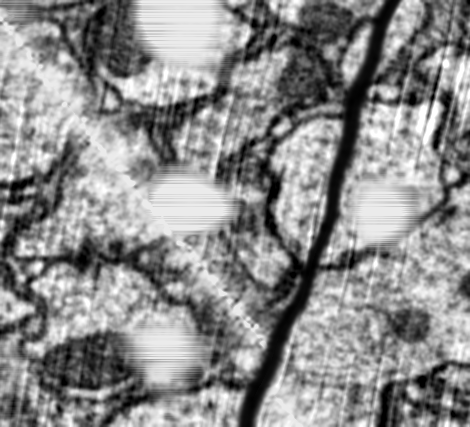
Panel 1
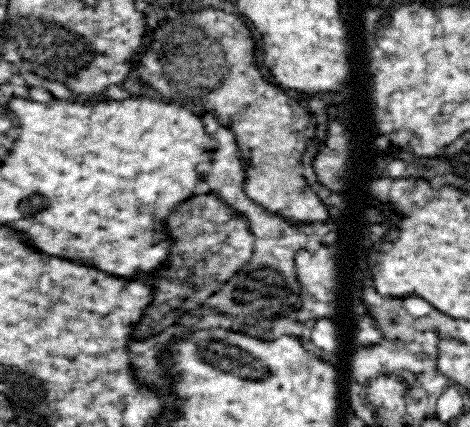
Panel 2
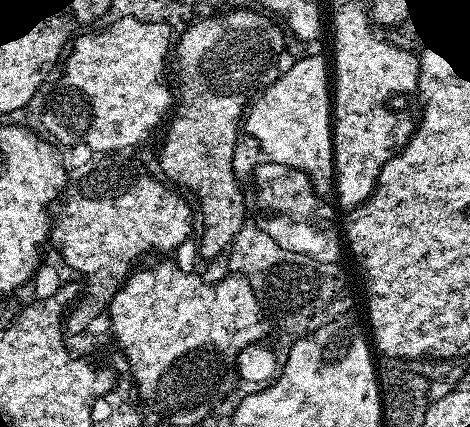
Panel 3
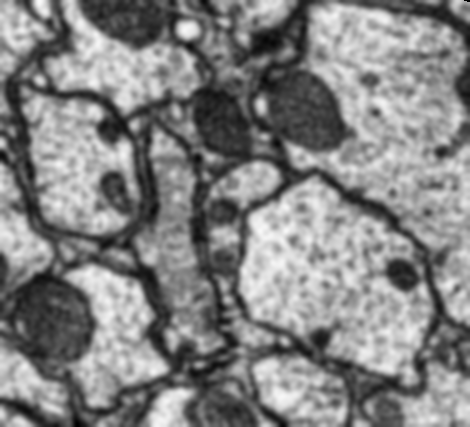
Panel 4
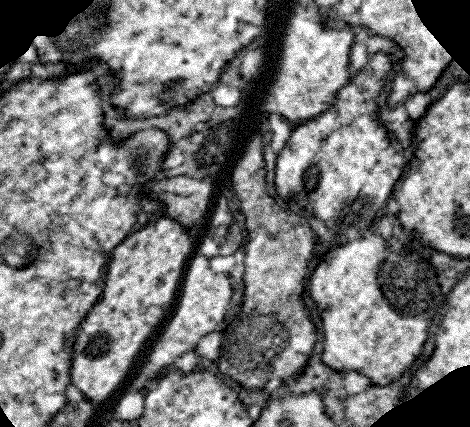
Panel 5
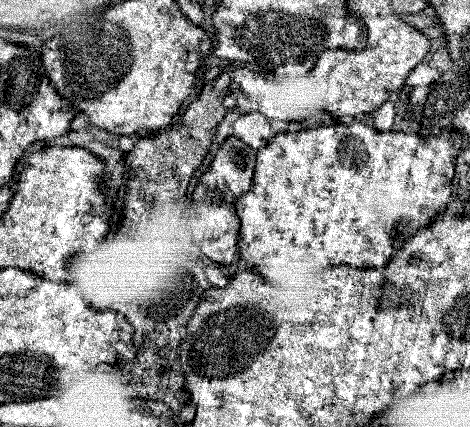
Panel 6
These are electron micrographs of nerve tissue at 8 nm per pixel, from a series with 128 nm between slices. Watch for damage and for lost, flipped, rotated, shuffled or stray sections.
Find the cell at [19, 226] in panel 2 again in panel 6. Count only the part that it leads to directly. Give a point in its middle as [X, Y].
[334, 195]

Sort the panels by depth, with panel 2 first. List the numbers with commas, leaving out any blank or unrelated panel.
2, 3, 5, 1, 4, 6

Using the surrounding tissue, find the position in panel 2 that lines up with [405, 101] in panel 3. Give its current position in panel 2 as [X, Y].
[32, 210]

